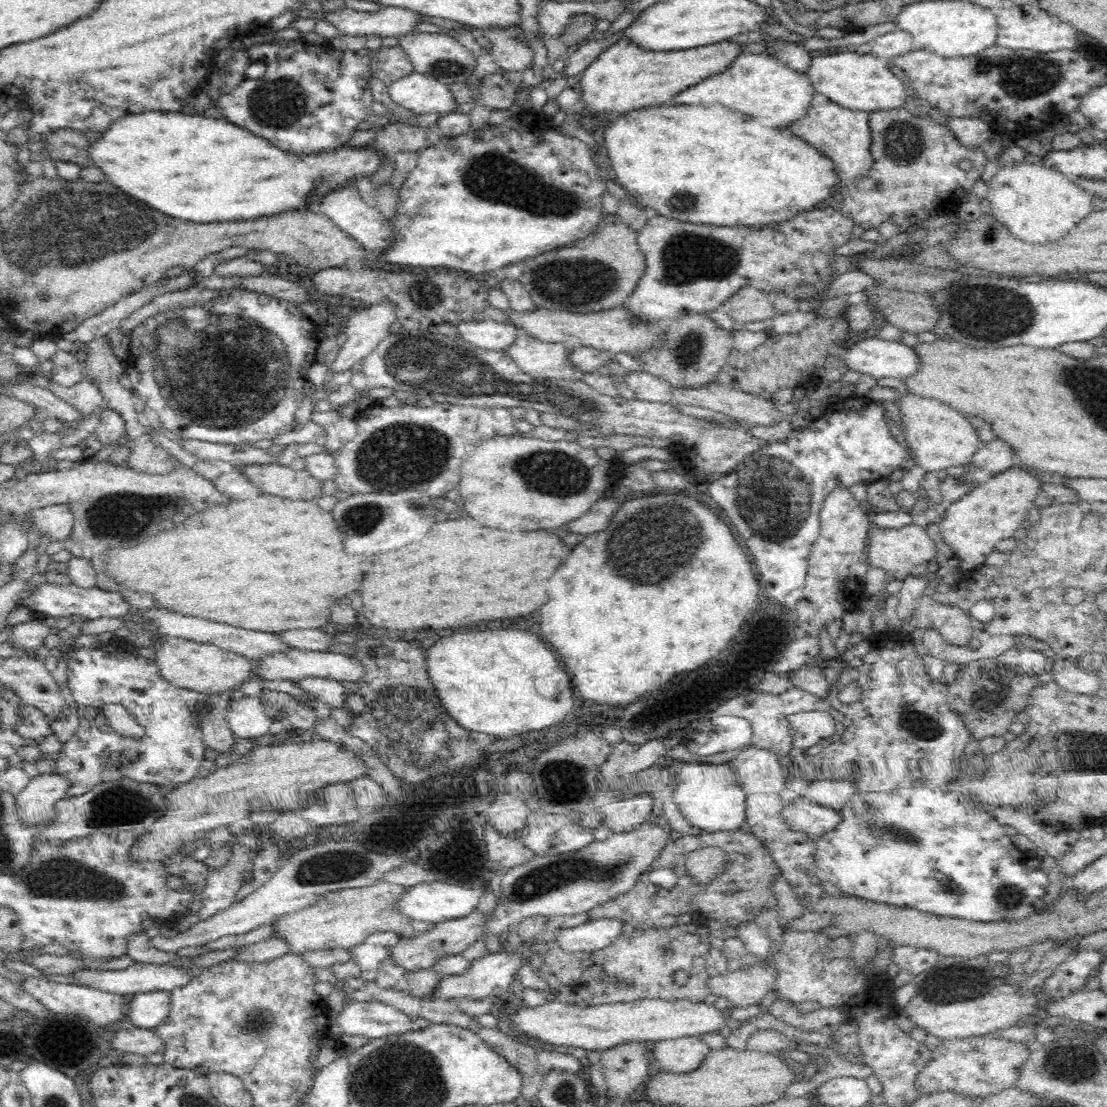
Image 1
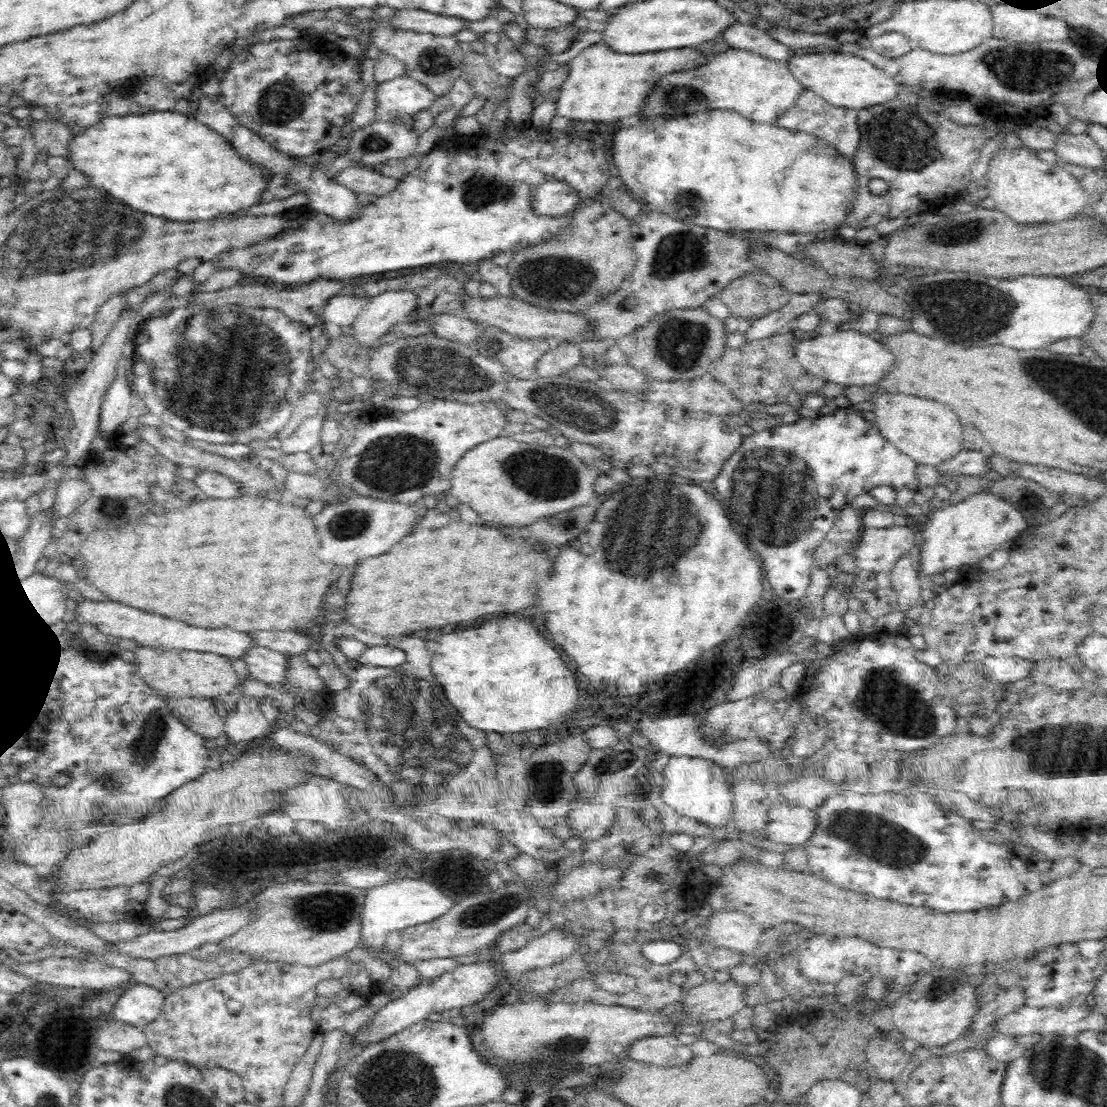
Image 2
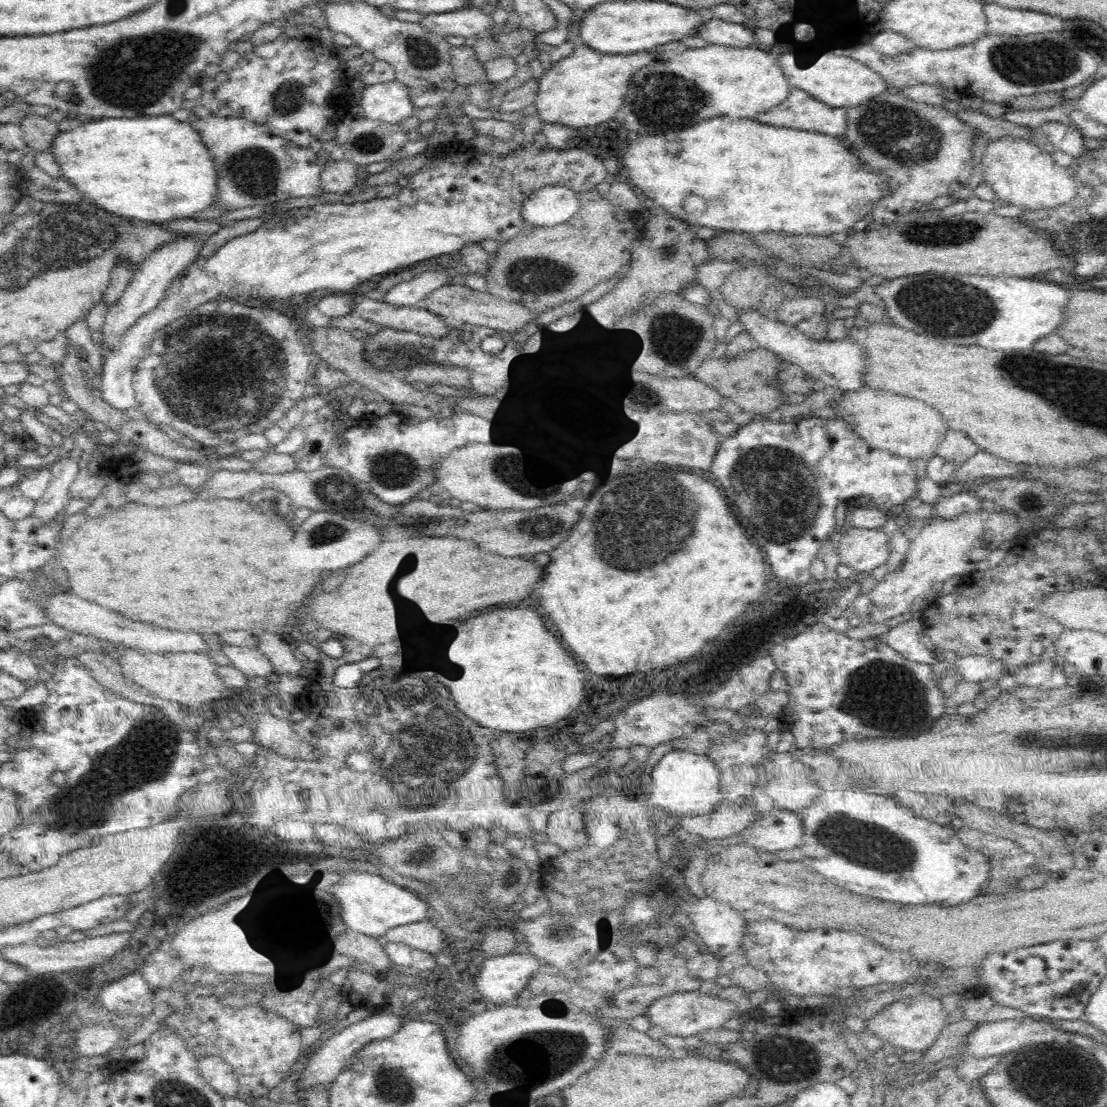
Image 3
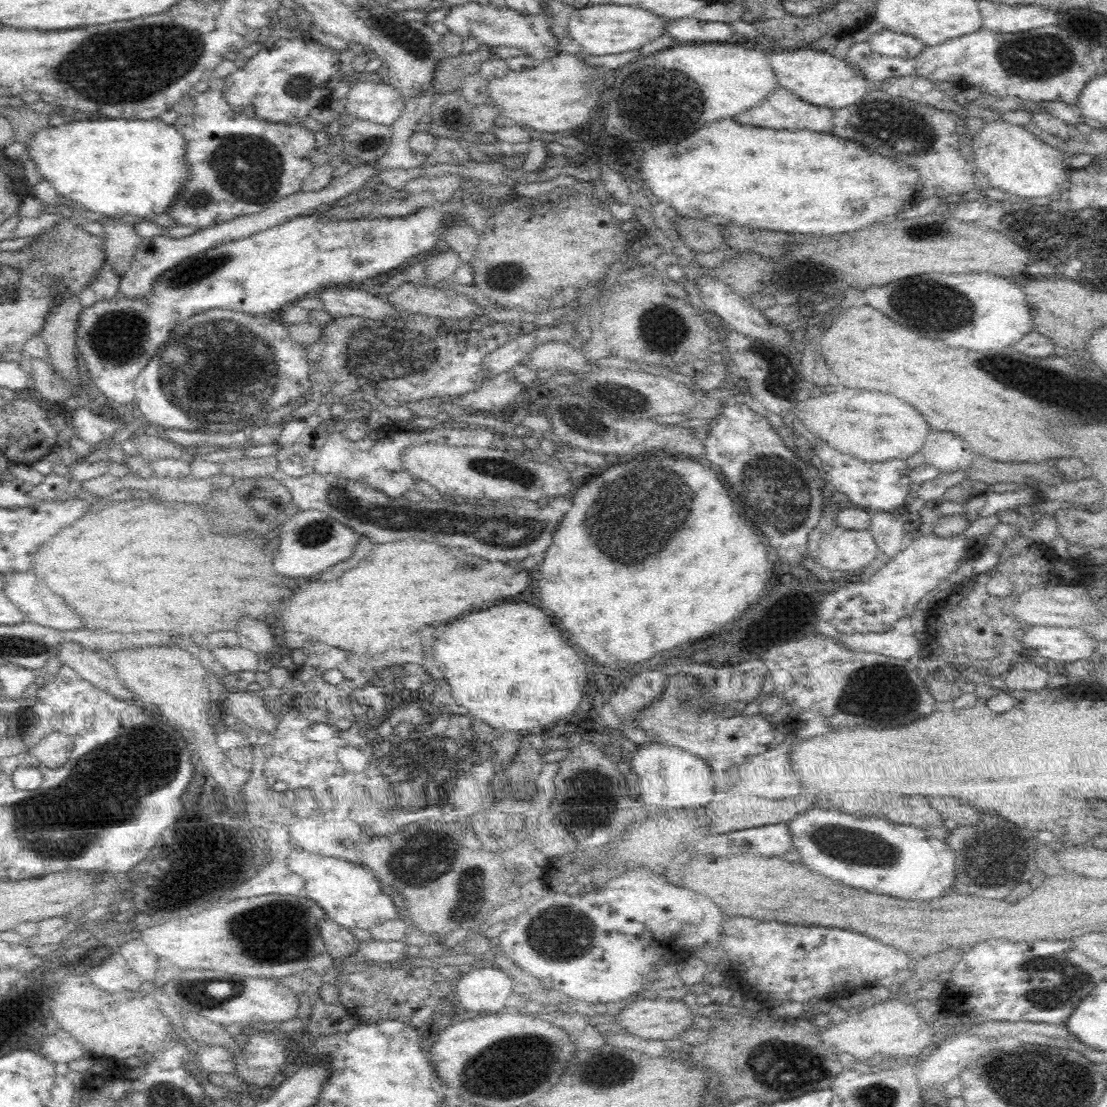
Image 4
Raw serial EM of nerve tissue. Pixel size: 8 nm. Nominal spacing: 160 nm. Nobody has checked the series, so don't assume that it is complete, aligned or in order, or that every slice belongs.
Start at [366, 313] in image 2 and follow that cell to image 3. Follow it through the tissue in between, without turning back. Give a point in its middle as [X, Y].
[412, 293]

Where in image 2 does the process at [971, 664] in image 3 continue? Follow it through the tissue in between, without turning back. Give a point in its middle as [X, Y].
[1002, 670]

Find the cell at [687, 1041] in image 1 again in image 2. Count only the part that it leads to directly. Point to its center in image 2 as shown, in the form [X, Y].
[667, 1051]

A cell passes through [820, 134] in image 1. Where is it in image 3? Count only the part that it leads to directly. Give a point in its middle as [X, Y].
[800, 111]

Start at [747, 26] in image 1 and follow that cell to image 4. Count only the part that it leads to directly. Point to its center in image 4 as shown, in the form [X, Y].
[603, 31]

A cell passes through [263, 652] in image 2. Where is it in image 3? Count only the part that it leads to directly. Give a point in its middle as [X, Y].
[250, 661]

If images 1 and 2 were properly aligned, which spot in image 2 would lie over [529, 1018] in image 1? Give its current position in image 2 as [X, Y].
[529, 1018]

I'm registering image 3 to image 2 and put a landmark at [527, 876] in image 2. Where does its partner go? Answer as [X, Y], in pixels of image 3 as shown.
[527, 876]

